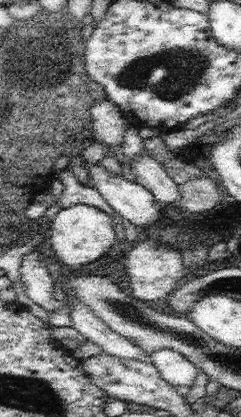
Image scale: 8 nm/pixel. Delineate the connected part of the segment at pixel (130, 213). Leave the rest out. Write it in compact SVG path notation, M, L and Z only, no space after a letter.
M82 155L81 158L89 169L91 188L98 190L117 214L139 229L160 222L164 214L161 208L155 205L156 200L150 190L135 181L112 174L101 166L100 162L89 163Z

